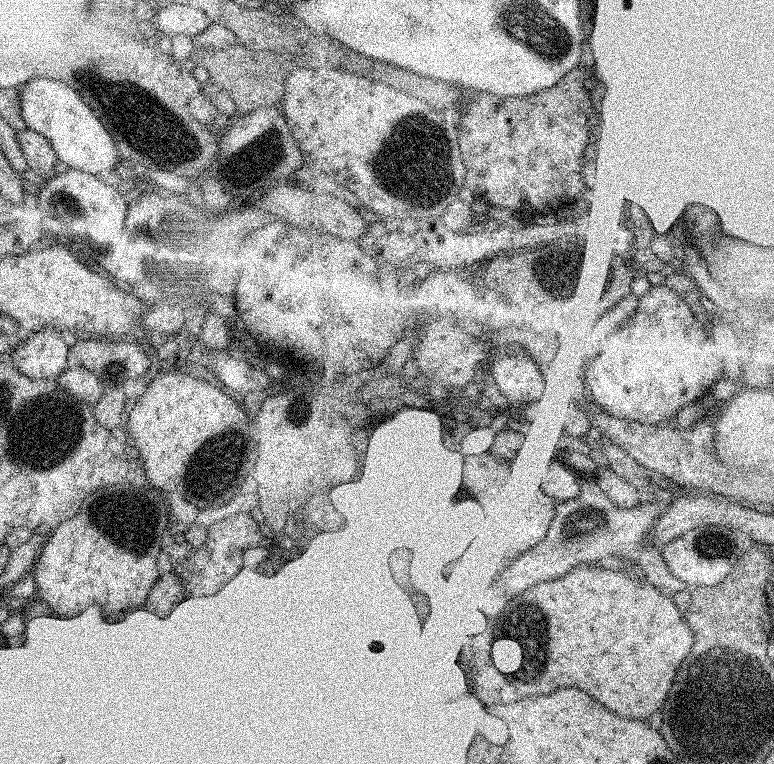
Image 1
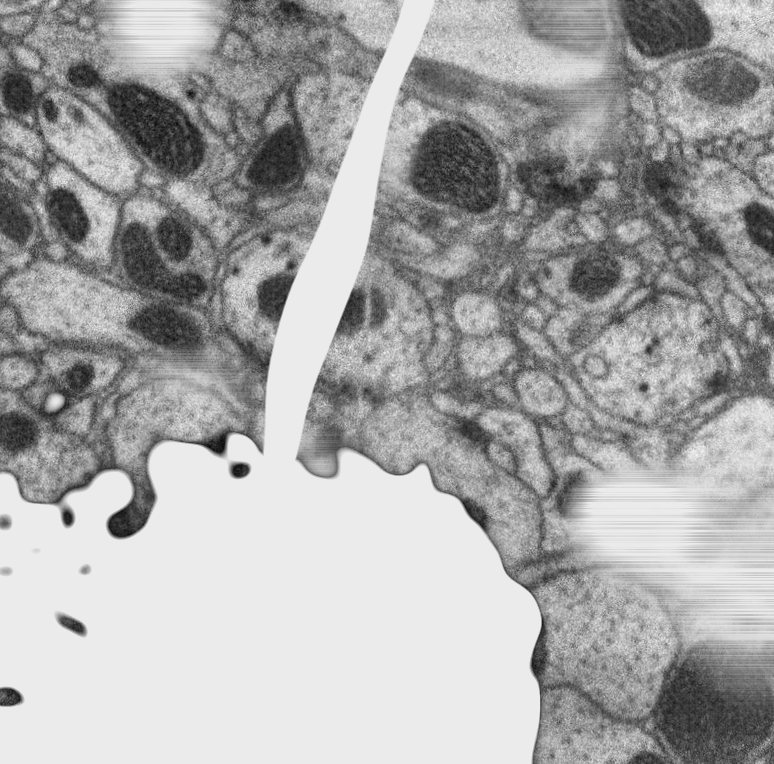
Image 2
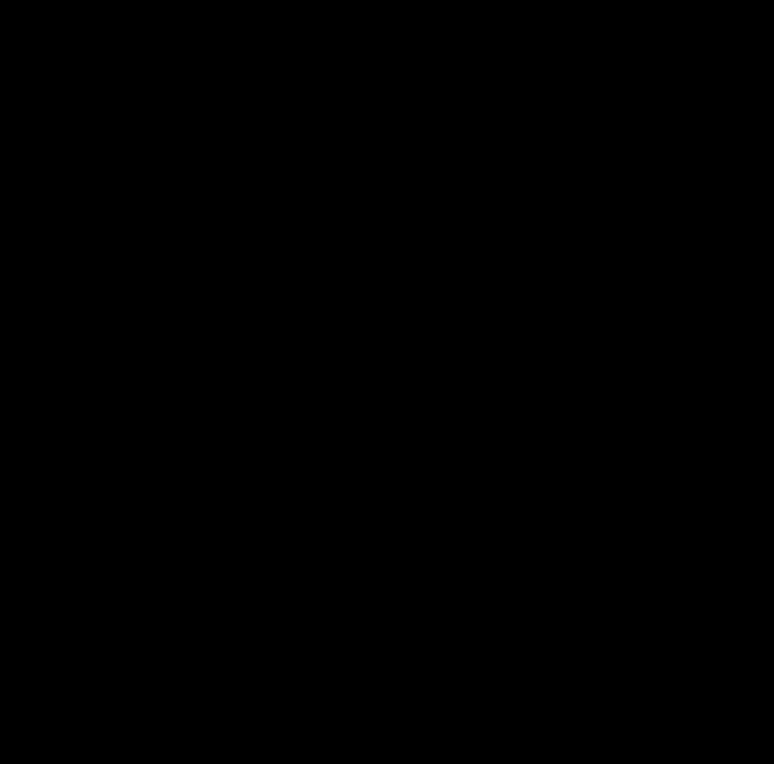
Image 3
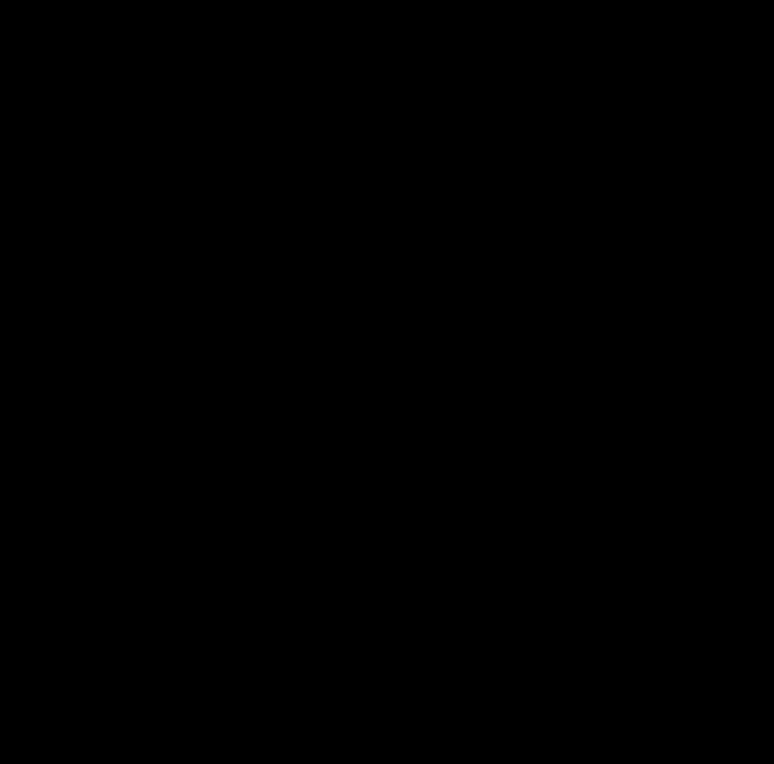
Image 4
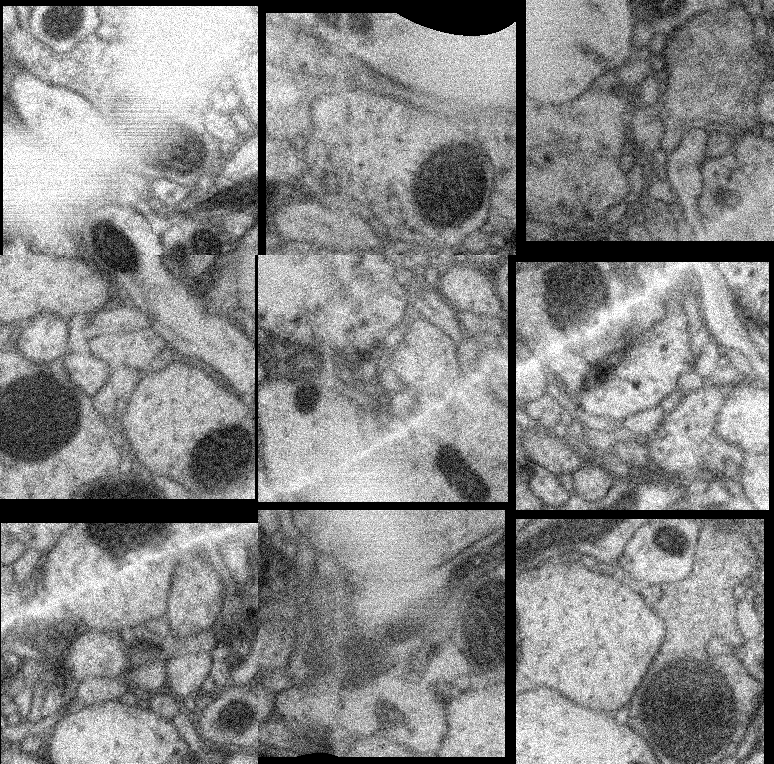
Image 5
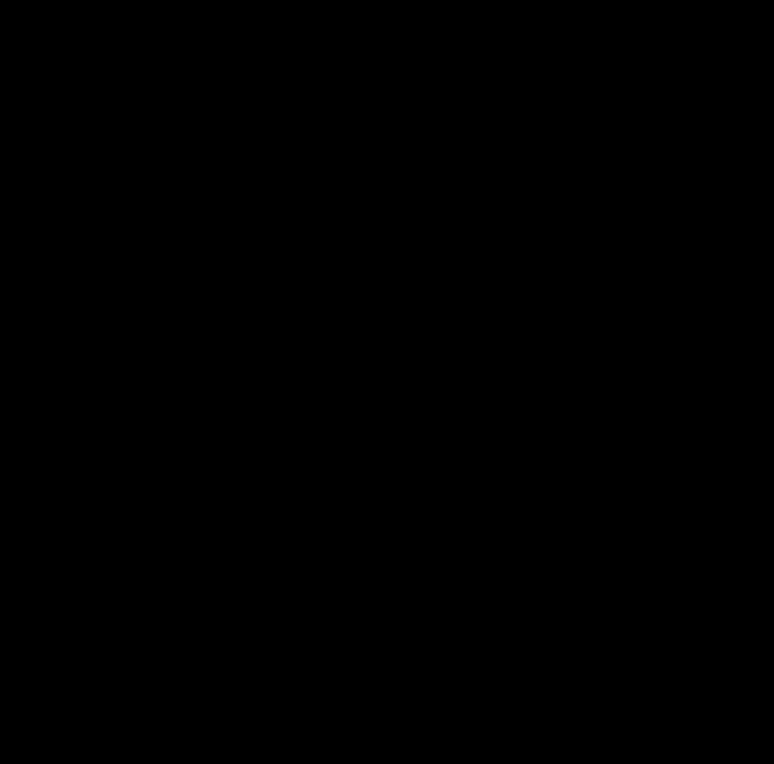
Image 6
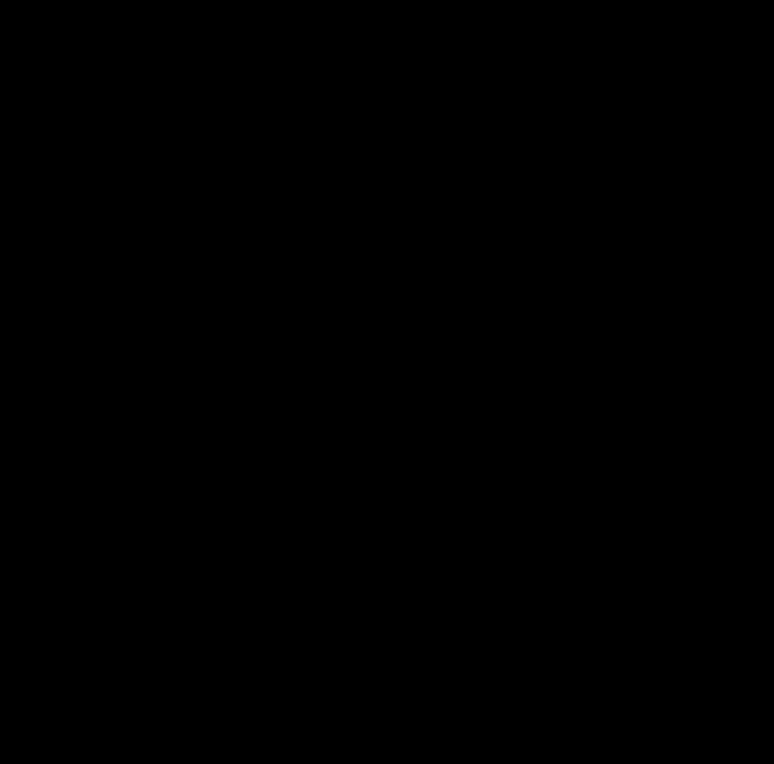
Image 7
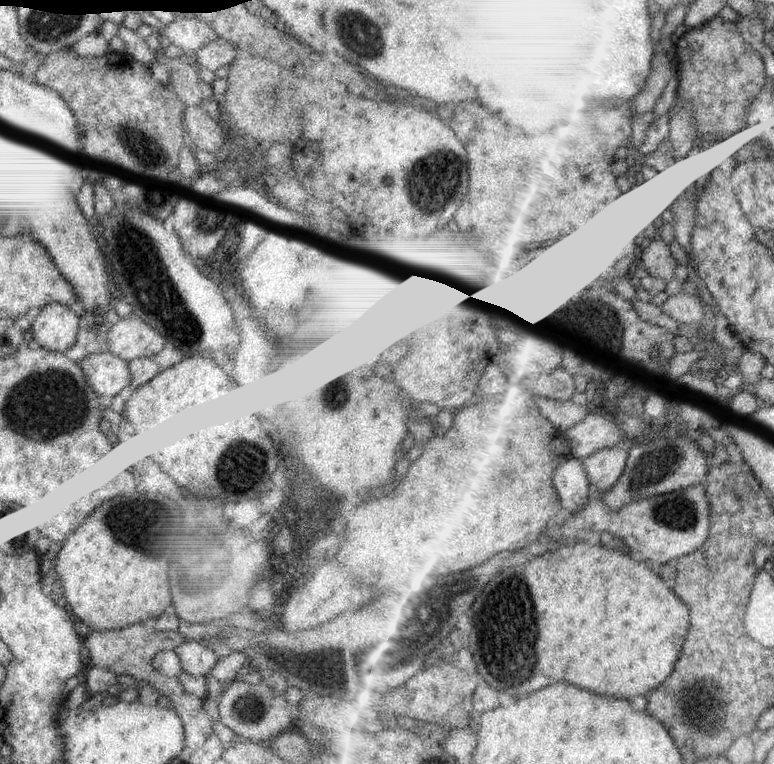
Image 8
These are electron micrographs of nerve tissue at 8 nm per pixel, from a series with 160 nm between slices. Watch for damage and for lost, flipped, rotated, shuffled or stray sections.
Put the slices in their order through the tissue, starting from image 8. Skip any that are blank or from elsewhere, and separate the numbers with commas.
8, 5, 1, 2

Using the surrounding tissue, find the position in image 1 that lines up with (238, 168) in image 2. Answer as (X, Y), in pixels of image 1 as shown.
(233, 166)

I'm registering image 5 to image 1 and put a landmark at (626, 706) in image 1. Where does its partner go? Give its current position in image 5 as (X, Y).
(596, 703)

